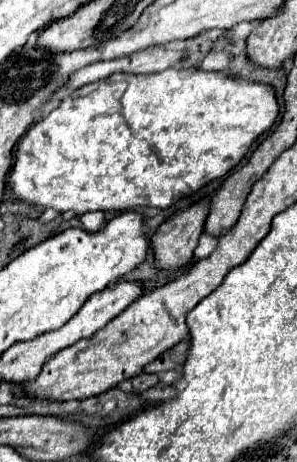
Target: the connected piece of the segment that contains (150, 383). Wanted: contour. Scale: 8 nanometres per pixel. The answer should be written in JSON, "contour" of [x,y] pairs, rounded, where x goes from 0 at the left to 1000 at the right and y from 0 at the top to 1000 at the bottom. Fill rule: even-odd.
{"contour":[[[465,807],[458,816],[438,820],[438,829],[444,829],[451,846],[471,851],[471,846],[492,846],[492,842],[519,838],[532,829],[532,816],[525,812],[498,812],[498,807]]]}

